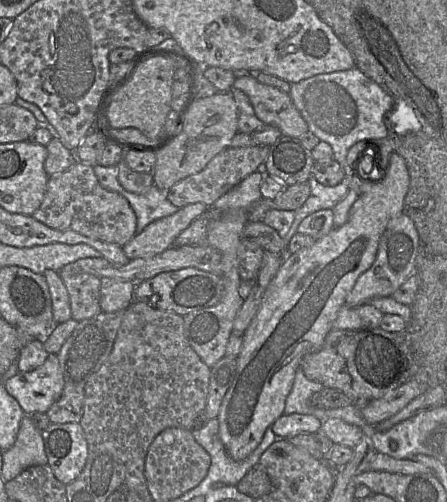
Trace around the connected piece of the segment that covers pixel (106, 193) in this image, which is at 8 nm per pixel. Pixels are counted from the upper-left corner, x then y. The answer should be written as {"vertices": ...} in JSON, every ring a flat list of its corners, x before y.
{"vertices":[[77,161,64,172,49,176,44,199,32,217,55,230,72,230,84,236,123,247,136,235,137,219,128,201,101,186,94,168]]}

